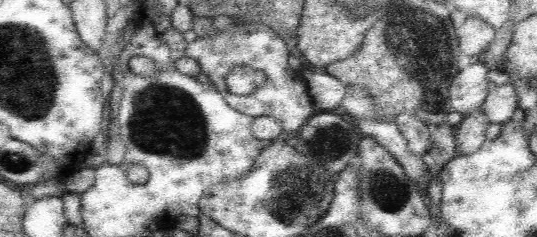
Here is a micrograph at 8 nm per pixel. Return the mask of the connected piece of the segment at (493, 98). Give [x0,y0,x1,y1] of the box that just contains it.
[481,83,518,124]

